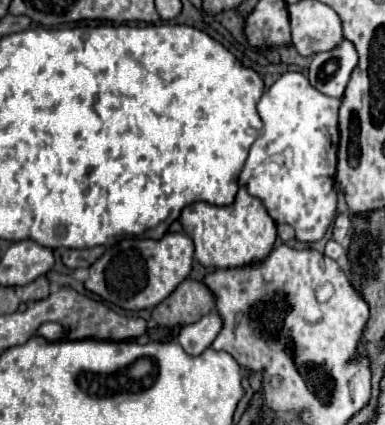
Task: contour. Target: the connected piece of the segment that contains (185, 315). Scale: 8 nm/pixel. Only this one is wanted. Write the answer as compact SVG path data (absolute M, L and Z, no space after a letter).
M184 280L164 302L152 310L152 318L158 326L174 328L198 322L202 316L214 310L214 296L196 280Z

